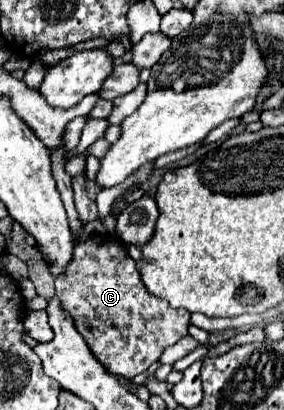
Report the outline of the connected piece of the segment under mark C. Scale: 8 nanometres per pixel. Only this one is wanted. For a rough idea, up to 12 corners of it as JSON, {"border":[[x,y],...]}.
{"border":[[116,239],[78,243],[56,297],[110,373],[188,335]]}

